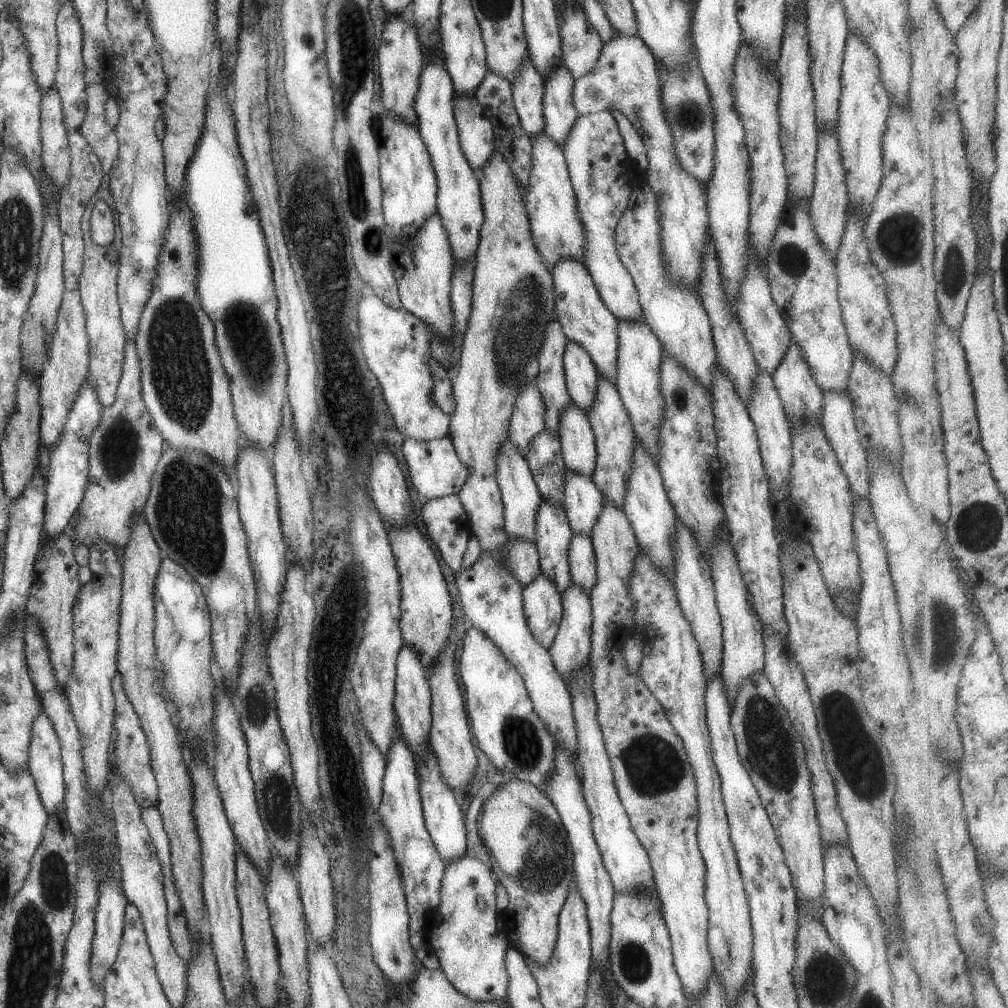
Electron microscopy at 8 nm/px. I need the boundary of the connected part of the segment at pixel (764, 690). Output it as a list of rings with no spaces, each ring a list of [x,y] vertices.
[[[762,672],[745,678],[735,694],[729,724],[735,738],[736,752],[745,767],[761,804],[769,817],[775,840],[783,850],[785,864],[795,890],[796,909],[821,920],[823,912],[823,854],[819,824],[811,794],[811,774],[805,766],[803,744],[789,722],[787,710],[779,704],[773,685]]]

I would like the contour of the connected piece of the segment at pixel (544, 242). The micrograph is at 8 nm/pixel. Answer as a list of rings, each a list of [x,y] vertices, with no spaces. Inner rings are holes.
[[[545,134],[530,140],[531,166],[529,182],[524,192],[524,209],[527,213],[529,234],[537,252],[550,268],[559,258],[573,258],[583,262],[583,226],[575,210],[575,194],[571,186],[567,164],[559,146]]]

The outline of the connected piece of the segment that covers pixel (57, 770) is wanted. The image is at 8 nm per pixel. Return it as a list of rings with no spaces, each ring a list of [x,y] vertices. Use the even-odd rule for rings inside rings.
[[[39,707],[39,712],[35,716],[32,724],[32,740],[28,746],[28,771],[33,777],[37,794],[39,794],[39,802],[45,810],[47,816],[51,816],[59,806],[63,803],[65,796],[65,783],[62,777],[61,747],[59,746],[59,738],[55,734],[55,729],[51,720],[47,718],[47,714],[43,712],[43,708]]]

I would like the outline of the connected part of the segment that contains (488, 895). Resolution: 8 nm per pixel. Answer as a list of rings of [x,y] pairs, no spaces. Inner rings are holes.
[[[466,854],[448,862],[440,880],[440,903],[430,923],[428,949],[437,957],[439,969],[453,988],[480,1002],[506,1002],[508,976],[504,952],[508,942],[496,925],[495,880],[484,862]]]

